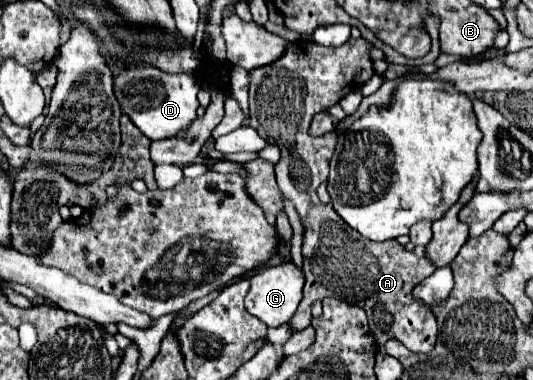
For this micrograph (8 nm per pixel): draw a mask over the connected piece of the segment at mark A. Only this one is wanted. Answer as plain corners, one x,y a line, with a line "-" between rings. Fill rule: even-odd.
363,37
349,39
335,49
311,41
287,45
277,61
257,67
249,75
249,125
271,145
281,147
281,159
275,167
279,189
295,205
305,227
305,289
303,301
289,321
293,329
299,331
311,325
311,307
315,301
335,297
365,309
377,345
399,339
411,351
429,353
437,339
437,319
431,309
423,309
423,305
411,297
411,289
429,277
435,267
427,259
419,259
415,253
403,249
397,239
383,243
367,241
335,213
333,205
323,205
317,195
317,187
327,181
337,135
325,133
317,139
309,137
311,119
325,107
339,103
349,91
361,89
363,83
375,75
371,49
373,45

